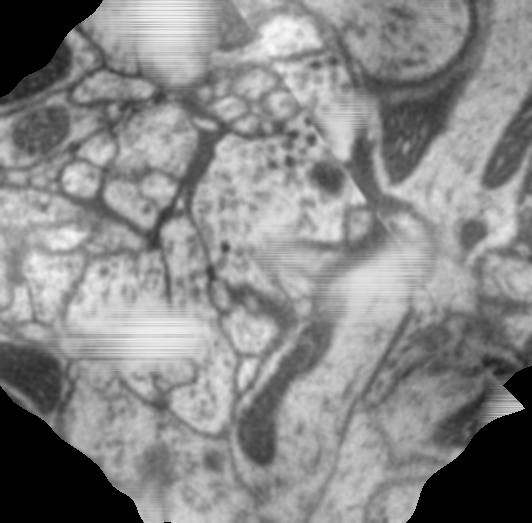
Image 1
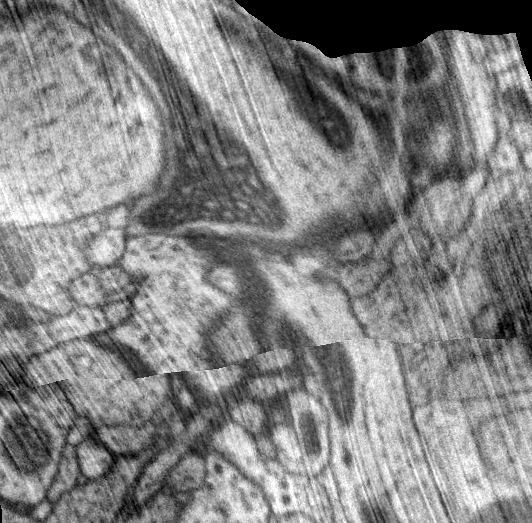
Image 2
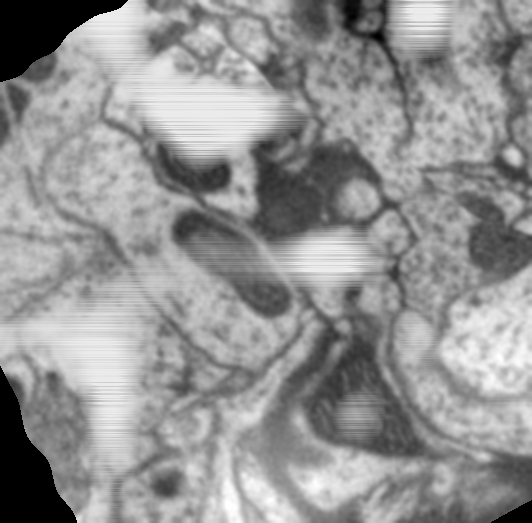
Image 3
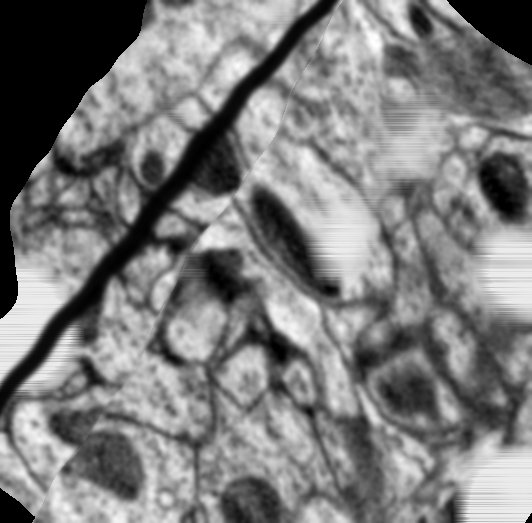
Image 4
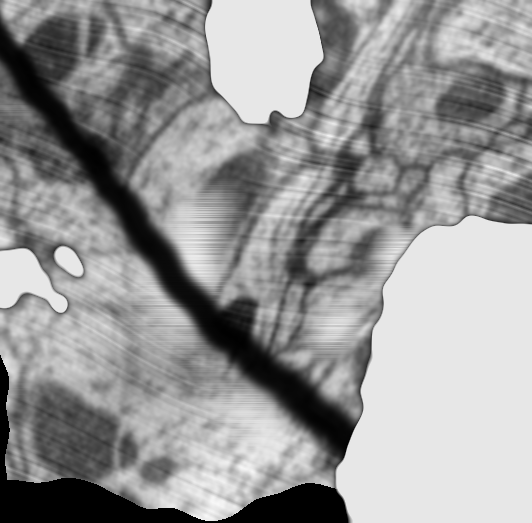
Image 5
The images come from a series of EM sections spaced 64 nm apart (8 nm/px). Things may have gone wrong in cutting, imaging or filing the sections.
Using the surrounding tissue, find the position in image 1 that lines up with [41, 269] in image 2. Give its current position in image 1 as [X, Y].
[252, 49]

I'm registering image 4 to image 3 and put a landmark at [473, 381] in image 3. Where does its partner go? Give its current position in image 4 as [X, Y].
[381, 514]

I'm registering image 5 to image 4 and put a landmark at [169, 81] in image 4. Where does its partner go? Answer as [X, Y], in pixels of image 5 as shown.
[212, 410]

